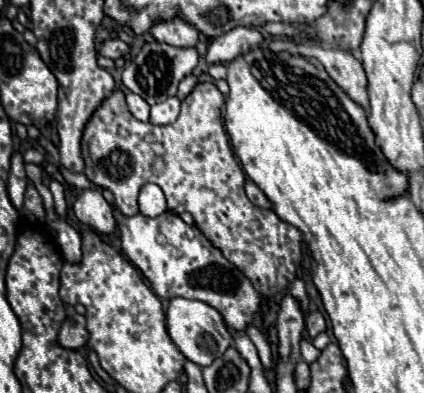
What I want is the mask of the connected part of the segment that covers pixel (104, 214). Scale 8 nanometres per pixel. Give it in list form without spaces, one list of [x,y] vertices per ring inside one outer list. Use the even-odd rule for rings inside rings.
[[[84,189],[74,201],[78,221],[100,235],[110,235],[116,229],[114,209],[98,189]]]

